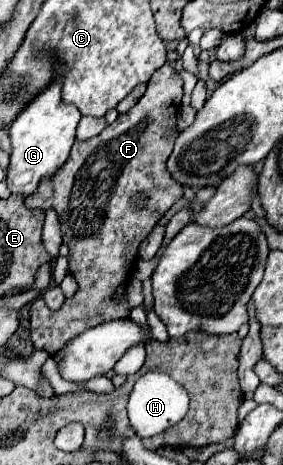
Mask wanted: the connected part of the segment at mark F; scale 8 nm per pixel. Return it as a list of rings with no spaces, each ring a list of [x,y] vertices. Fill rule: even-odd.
[[[165,63],[155,71],[151,77],[151,83],[147,83],[145,95],[129,109],[125,115],[119,115],[117,121],[101,131],[101,135],[89,139],[89,141],[75,141],[69,159],[55,171],[51,179],[43,179],[37,187],[37,191],[29,197],[25,197],[25,205],[29,209],[55,209],[61,221],[63,229],[63,241],[69,245],[69,275],[75,277],[79,289],[77,293],[63,303],[61,311],[51,311],[46,307],[42,297],[38,297],[31,303],[31,341],[35,349],[47,347],[49,353],[57,353],[61,347],[65,347],[77,333],[87,331],[99,323],[105,323],[107,319],[121,319],[129,317],[129,299],[127,299],[127,285],[133,271],[133,263],[137,261],[137,249],[143,243],[143,239],[151,233],[151,229],[157,225],[157,221],[169,211],[173,203],[177,203],[183,197],[183,187],[167,175],[165,161],[171,155],[173,139],[177,135],[165,137],[165,133],[171,133],[177,105],[181,105],[183,99],[183,79],[179,77],[177,69],[171,63]],[[135,195],[145,195],[145,207],[133,207],[131,199]]]

